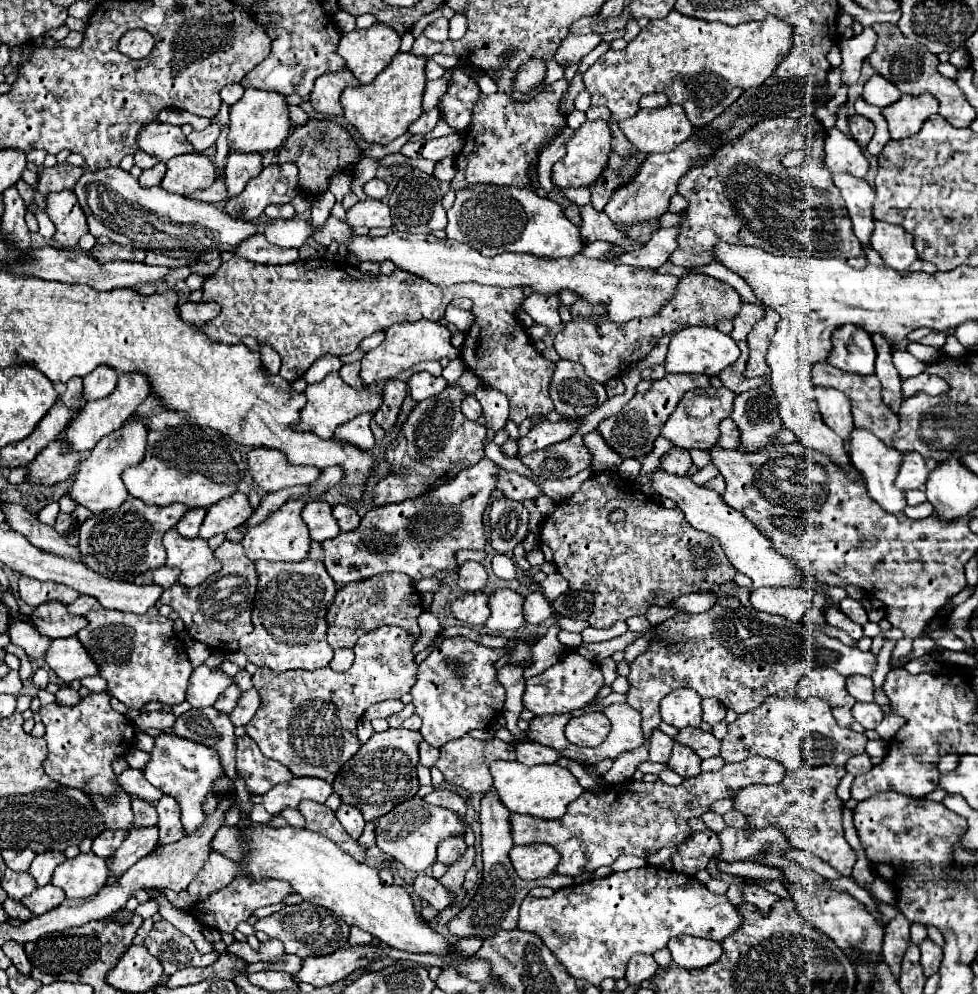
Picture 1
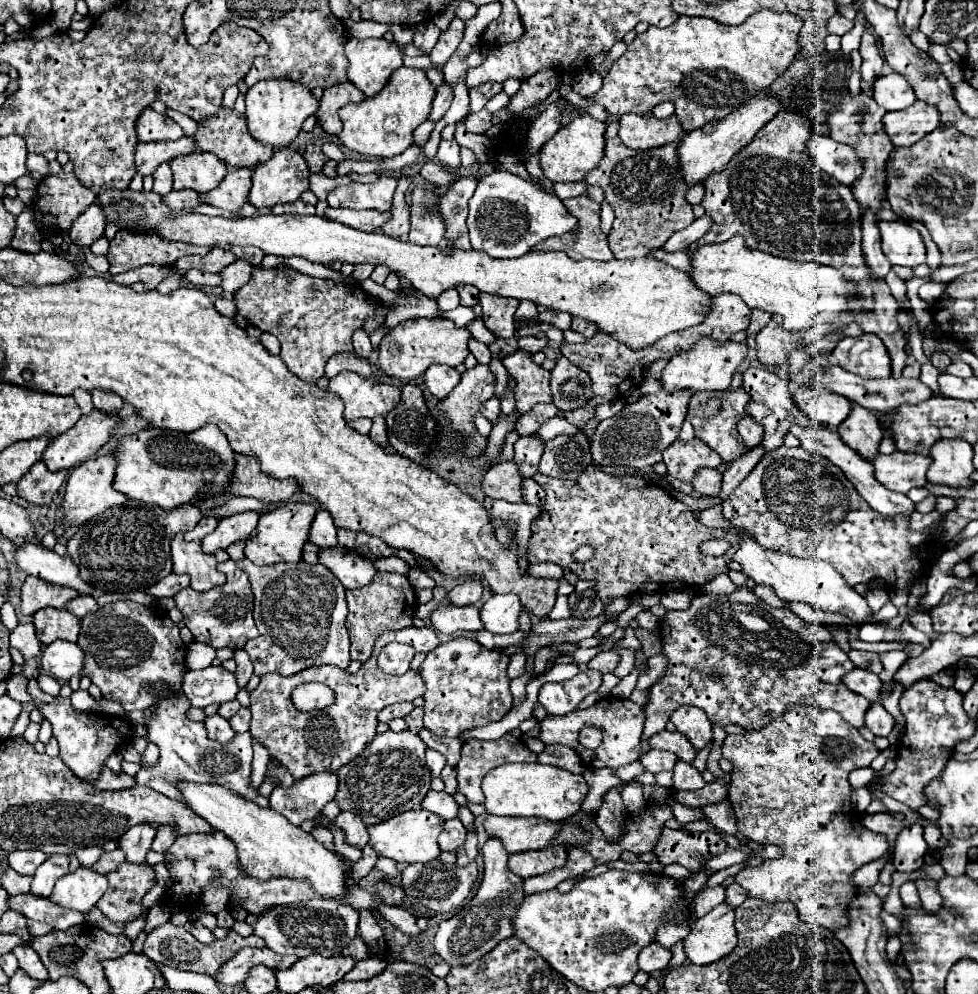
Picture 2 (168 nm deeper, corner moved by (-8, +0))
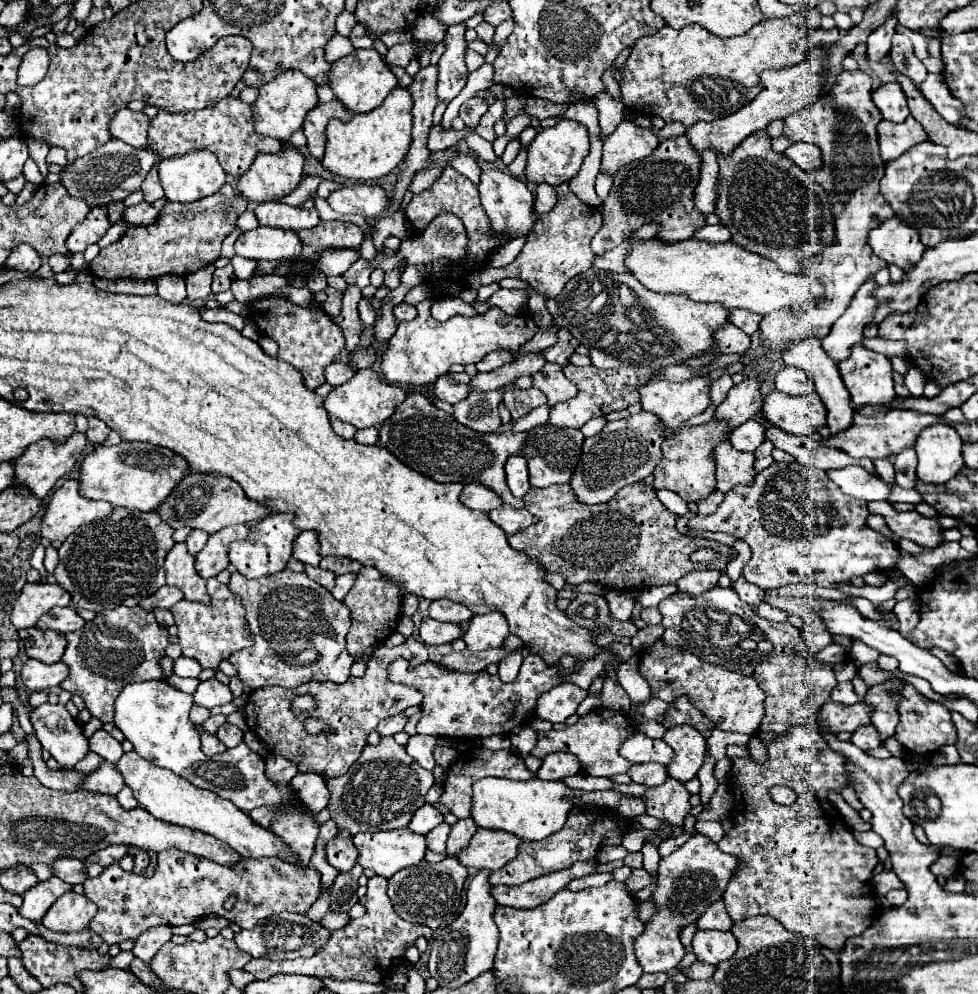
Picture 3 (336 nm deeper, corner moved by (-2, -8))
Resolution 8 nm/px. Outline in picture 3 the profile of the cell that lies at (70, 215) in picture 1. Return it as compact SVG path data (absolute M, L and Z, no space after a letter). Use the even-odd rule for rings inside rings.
M99 206L99 208L91 208L87 218L83 222L79 222L71 236L67 238L67 248L71 252L83 252L89 244L97 244L105 232L109 230L109 220L107 220L107 208Z

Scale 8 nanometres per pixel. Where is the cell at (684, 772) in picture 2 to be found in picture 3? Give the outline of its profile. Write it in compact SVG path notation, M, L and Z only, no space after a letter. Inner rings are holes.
M667 778L663 786L649 788L643 796L647 806L645 812L661 822L661 826L655 830L661 840L671 838L673 830L681 828L685 816L691 812L691 804L689 804L691 794L687 792L685 784L679 780Z

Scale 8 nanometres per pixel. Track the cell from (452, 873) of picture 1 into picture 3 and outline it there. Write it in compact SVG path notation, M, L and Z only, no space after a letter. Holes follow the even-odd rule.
M465 818L465 820L459 820L457 824L453 824L449 840L447 840L447 854L457 856L457 852L461 852L469 844L475 830L477 828L475 828L475 822L471 818Z

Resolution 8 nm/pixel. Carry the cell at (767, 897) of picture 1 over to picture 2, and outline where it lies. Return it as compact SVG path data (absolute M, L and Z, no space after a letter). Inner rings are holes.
M739 884L727 886L727 902L729 902L729 904L739 906L739 904L745 902L745 898L749 898L749 896L747 896L747 892L745 892L743 888L739 888Z

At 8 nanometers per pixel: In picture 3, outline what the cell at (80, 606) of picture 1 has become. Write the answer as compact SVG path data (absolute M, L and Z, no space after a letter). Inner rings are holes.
M67 606L67 608L53 608L51 612L43 614L35 626L43 628L43 630L67 634L67 632L83 628L83 624L85 624L85 620L71 606Z

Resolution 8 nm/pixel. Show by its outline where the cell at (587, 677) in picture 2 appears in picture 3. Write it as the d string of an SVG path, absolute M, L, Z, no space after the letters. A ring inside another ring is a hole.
M563 682L539 698L535 714L537 718L553 724L565 722L571 714L575 714L577 706L587 698L587 694L587 690L581 690L571 682Z

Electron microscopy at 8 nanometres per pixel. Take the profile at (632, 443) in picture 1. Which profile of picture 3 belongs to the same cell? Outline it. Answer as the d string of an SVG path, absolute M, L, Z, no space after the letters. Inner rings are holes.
M641 410L625 420L607 422L599 434L585 438L581 460L569 480L575 498L581 504L601 504L611 500L619 488L645 480L653 474L655 462L659 462L661 444L663 436L659 436L659 428L655 428L655 416L651 416L651 412Z

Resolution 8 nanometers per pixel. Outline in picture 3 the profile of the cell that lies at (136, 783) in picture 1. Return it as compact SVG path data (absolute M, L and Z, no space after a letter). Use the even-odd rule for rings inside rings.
M29 734L29 736L25 736L25 742L29 746L27 758L33 764L33 776L43 786L53 788L53 790L79 790L79 784L83 782L85 774L75 772L75 770L51 770L51 768L47 768L45 760L41 756L41 744L37 742L37 736Z

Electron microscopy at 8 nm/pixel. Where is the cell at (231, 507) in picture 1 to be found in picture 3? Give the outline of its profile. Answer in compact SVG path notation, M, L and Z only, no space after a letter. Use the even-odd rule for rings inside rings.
M231 526L231 528L223 528L215 534L209 536L207 544L203 546L203 550L195 556L195 568L197 574L201 578L211 578L217 576L221 570L225 570L227 564L227 548L233 540L243 540L243 536L247 536L249 528L247 526Z

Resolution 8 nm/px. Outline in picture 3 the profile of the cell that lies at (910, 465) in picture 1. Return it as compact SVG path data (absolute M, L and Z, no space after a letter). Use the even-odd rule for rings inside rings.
M847 466L839 470L829 470L827 472L829 480L833 480L843 494L861 498L861 500L885 500L891 494L891 484L883 482L879 476L871 476L859 466Z

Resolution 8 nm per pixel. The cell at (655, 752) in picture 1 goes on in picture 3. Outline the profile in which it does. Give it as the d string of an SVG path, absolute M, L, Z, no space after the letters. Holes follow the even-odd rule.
M649 762L649 764L637 764L629 768L629 778L637 784L647 784L647 786L659 786L667 778L667 770L661 764Z

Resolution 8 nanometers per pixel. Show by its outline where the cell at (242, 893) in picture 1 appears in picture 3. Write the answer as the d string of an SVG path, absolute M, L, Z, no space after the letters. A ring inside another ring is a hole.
M165 850L159 852L157 856L157 868L155 874L151 878L145 876L135 876L131 872L125 872L119 864L107 866L103 870L101 876L97 878L87 878L83 882L83 894L95 902L97 906L97 914L91 920L89 928L95 930L103 942L107 942L109 946L119 944L127 938L135 940L139 934L143 934L145 930L153 928L153 926L181 926L181 924L193 924L195 920L215 914L215 916L223 916L229 922L235 922L239 928L253 928L259 920L279 914L279 912L299 912L305 914L309 910L309 906L319 898L319 880L321 874L315 868L297 868L291 866L279 858L247 858L245 864L237 864L237 868L229 868L229 866L221 866L215 864L211 860L181 852L181 850ZM237 894L237 904L233 906L233 910L225 910L223 902L231 896Z

